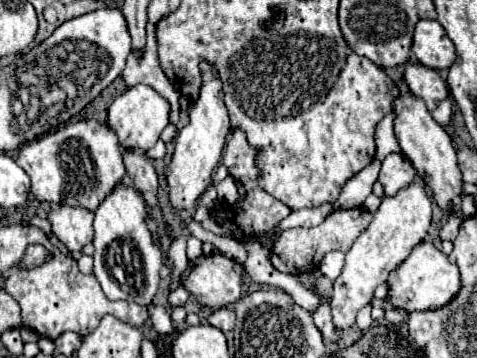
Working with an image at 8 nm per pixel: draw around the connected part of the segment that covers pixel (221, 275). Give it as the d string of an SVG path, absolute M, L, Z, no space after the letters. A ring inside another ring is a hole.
M202 255L190 263L182 273L182 285L198 299L200 305L220 309L240 299L240 277L242 265L216 255Z

